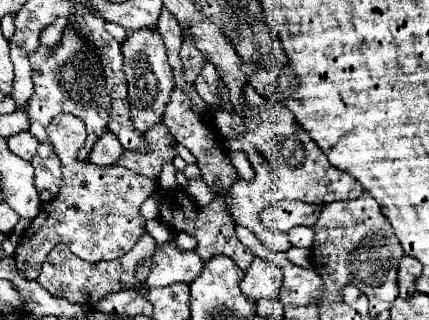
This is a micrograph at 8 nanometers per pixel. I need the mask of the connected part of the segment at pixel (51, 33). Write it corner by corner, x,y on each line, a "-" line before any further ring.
55,18
53,24
49,24
47,28
41,30
41,34
39,34
39,42
41,42
43,46
53,46
53,44
57,44
57,42
61,40
61,32
63,32
65,24
67,24
65,18

